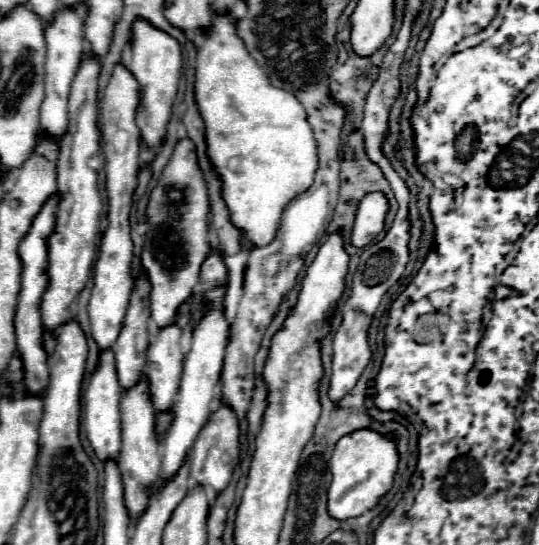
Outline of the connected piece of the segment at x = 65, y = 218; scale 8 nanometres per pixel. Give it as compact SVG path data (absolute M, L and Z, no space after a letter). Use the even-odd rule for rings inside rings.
M91 54L83 56L81 68L73 80L69 96L69 128L59 148L57 160L57 190L63 196L57 212L57 230L49 242L49 288L43 296L41 312L47 332L57 332L59 326L73 320L71 304L81 294L89 280L91 266L97 252L99 234L99 214L101 214L101 194L97 188L97 174L87 166L91 154L99 150L99 128L97 128L97 78L101 64Z

